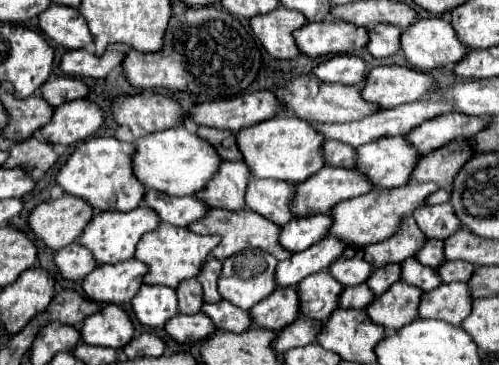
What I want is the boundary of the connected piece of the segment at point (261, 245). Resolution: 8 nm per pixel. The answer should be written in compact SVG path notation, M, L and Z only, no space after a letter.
M211 209L207 217L195 221L193 225L189 225L189 229L193 233L199 233L199 235L221 235L221 243L213 249L213 257L225 261L227 257L231 257L233 253L237 251L243 251L247 247L257 247L257 249L263 249L267 253L271 253L273 257L277 257L279 261L283 261L285 257L291 257L293 253L289 253L289 249L281 247L279 245L279 233L281 233L281 227L275 225L273 221L265 219L263 215L255 213L255 211L229 211L229 209Z

